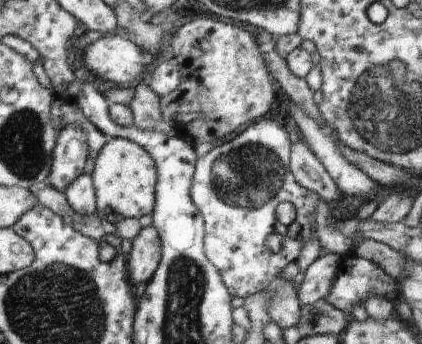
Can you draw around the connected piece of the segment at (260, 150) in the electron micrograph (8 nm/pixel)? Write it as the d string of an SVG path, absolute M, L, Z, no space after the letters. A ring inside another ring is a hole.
M259 119L233 140L212 147L196 160L190 195L204 218L204 253L221 273L232 297L247 298L265 290L272 278L296 262L299 250L311 236L309 215L321 198L303 188L291 174L291 145L285 128L273 120ZM281 202L295 206L294 222L301 226L297 238L289 237L287 227L277 220L275 209ZM269 234L281 234L283 238L278 254L265 246Z

